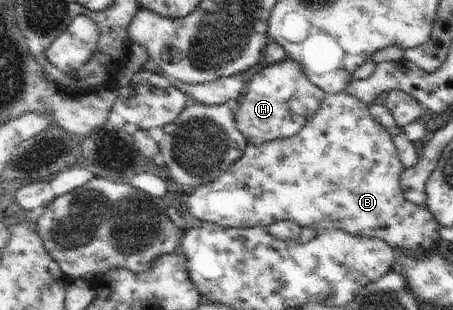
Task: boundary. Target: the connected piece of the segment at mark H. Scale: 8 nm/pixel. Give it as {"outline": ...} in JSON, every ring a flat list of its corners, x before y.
{"outline":[[289,57,283,62,277,62,267,66,267,68,258,67,255,69,249,75,247,87,243,93,244,95,239,99,241,107,236,114,236,126,237,130,245,136,247,143,253,145,284,140,289,136,294,136,307,124,307,120,311,120,315,116,315,110,319,108,319,104,325,98,324,91,320,90,319,86,312,84,303,74,303,68,299,66,299,62,295,62]]}

